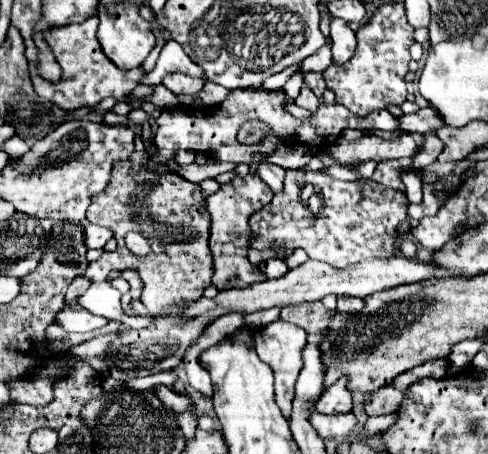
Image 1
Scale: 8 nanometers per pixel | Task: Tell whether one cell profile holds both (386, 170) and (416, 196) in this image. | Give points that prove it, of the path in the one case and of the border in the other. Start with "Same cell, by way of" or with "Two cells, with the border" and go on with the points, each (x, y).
Two cells, with the border (404, 191), (405, 185), (403, 185), (402, 182), (402, 174), (404, 172), (411, 172), (413, 169)

